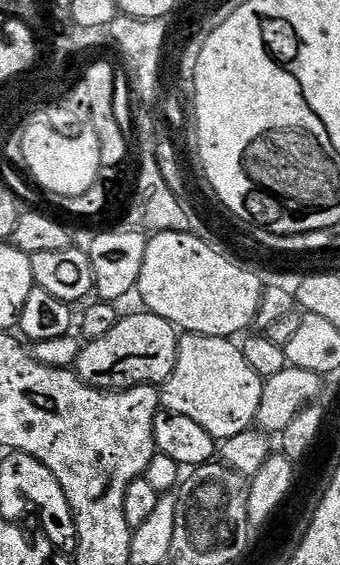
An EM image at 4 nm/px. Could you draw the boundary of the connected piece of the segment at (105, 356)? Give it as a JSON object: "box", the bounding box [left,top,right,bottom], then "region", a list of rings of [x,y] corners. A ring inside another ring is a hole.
{"box":[74,313,180,390],"region":[[[125,313],[111,332],[81,349],[74,370],[87,386],[98,386],[102,390],[129,390],[132,386],[167,382],[176,367],[176,353],[180,347],[178,331],[162,320],[162,316],[139,313]]]}

